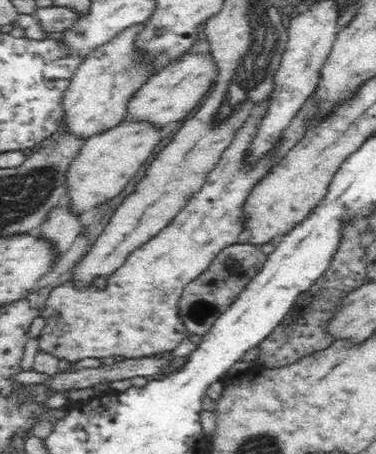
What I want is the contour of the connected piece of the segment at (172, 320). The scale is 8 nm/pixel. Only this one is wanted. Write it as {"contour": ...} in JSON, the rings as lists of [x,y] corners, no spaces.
{"contour":[[[267,101],[255,107],[249,121],[235,133],[235,140],[221,155],[215,167],[208,172],[199,191],[188,196],[183,209],[171,219],[149,243],[135,249],[127,256],[125,263],[107,279],[105,289],[93,284],[80,287],[78,281],[71,280],[51,291],[45,306],[40,309],[39,317],[45,319],[39,340],[39,353],[53,355],[55,359],[75,362],[94,357],[99,360],[105,357],[141,358],[171,352],[185,339],[188,331],[179,317],[178,303],[185,287],[198,279],[212,264],[215,256],[233,245],[241,235],[243,227],[243,205],[255,185],[271,171],[274,165],[272,156],[267,155],[253,170],[243,168],[243,157],[247,153],[251,139],[255,138],[256,127],[266,112]]]}

